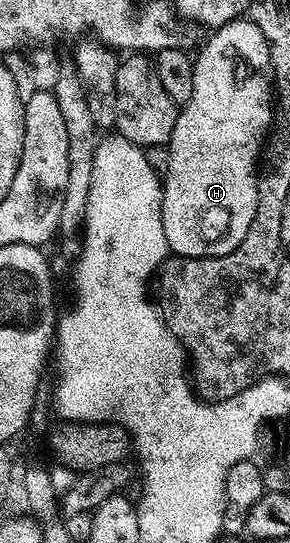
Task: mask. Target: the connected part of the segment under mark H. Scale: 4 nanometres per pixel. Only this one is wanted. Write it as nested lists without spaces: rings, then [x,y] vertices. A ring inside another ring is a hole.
[[[251,19],[228,21],[211,34],[212,38],[195,54],[194,91],[190,99],[183,102],[176,114],[174,131],[167,143],[170,155],[169,171],[162,177],[164,198],[162,199],[162,227],[166,231],[166,243],[169,250],[177,257],[221,257],[238,247],[242,239],[246,239],[246,231],[250,231],[250,223],[254,223],[254,215],[258,207],[258,162],[262,157],[262,146],[270,132],[274,120],[274,74],[272,72],[272,48],[262,35],[262,31]]]

